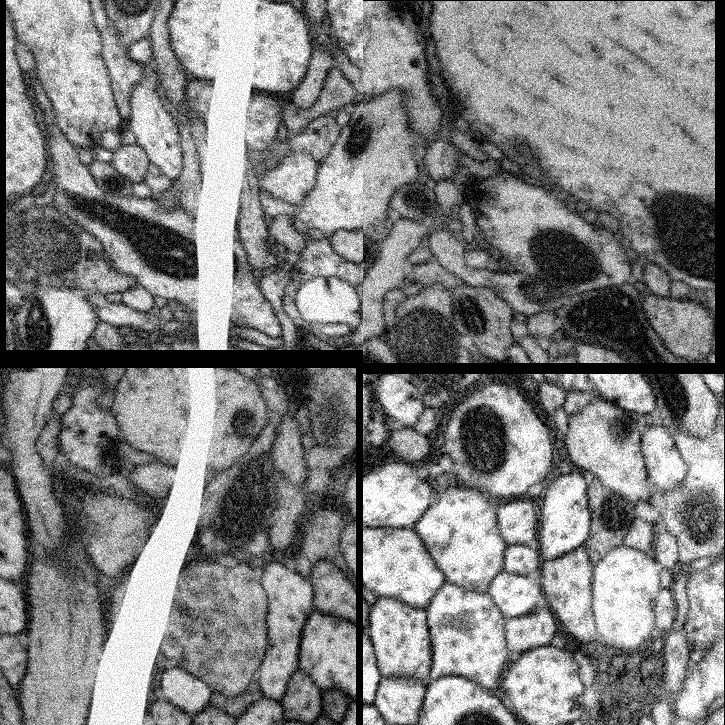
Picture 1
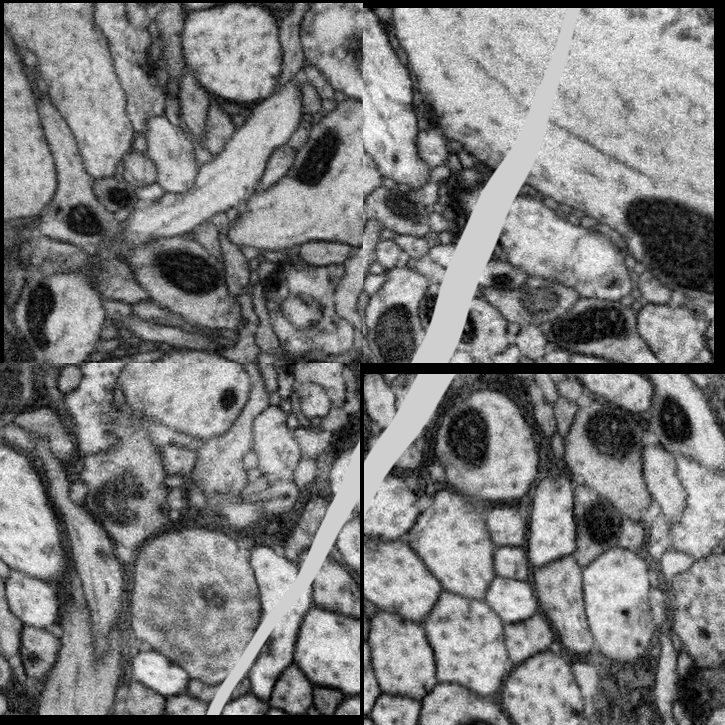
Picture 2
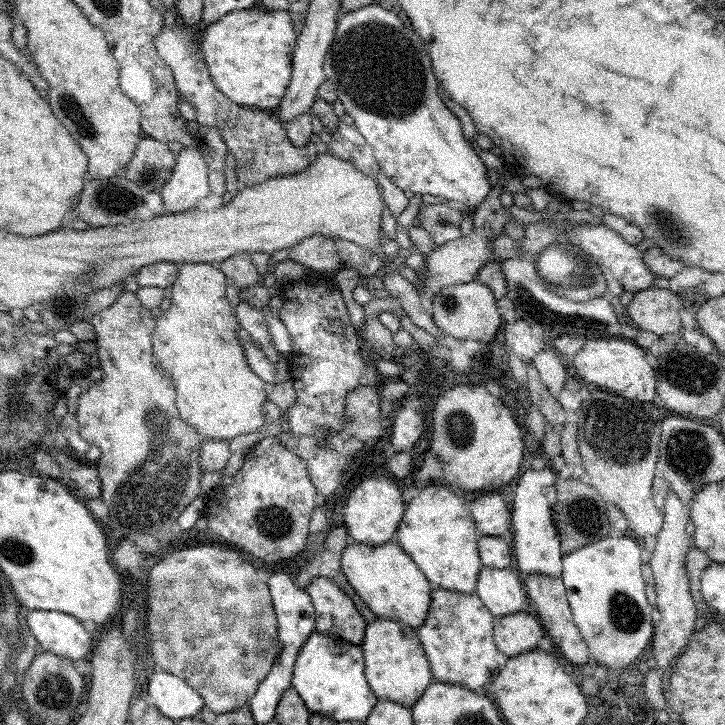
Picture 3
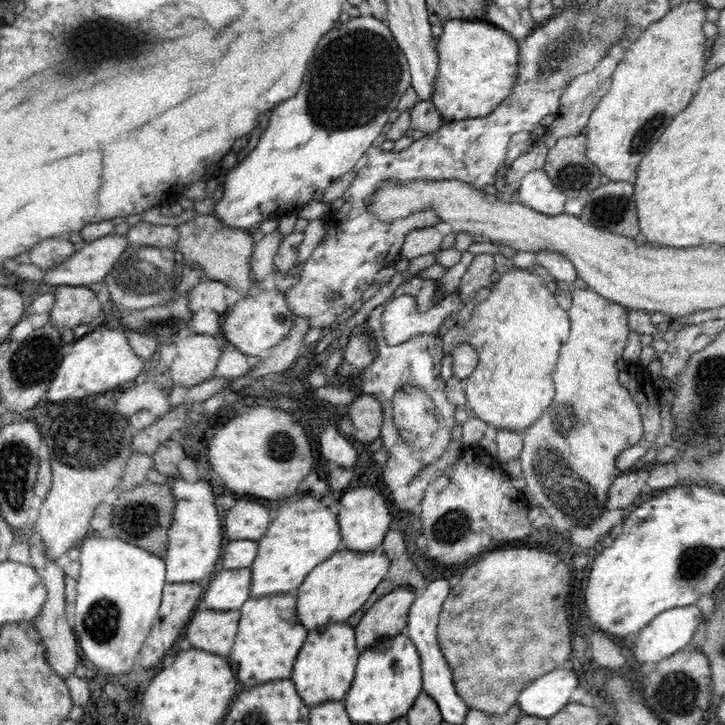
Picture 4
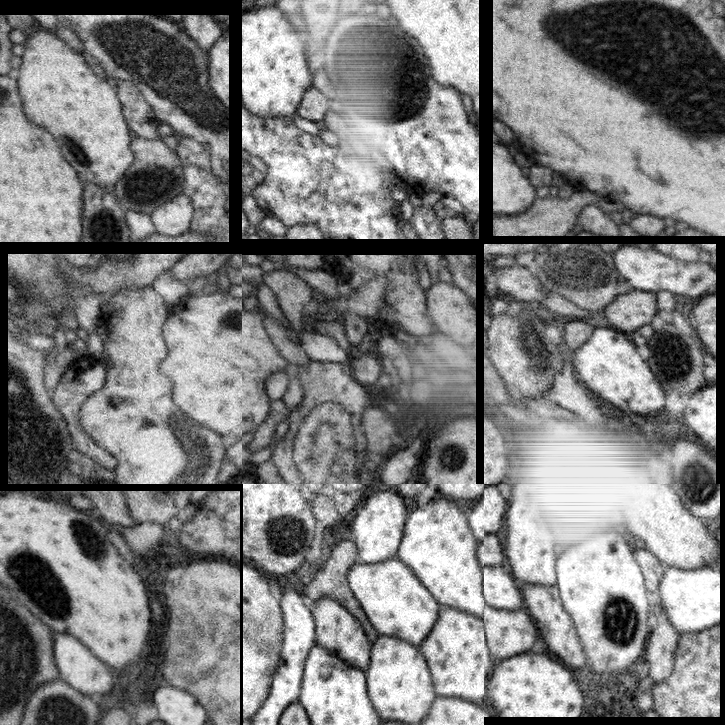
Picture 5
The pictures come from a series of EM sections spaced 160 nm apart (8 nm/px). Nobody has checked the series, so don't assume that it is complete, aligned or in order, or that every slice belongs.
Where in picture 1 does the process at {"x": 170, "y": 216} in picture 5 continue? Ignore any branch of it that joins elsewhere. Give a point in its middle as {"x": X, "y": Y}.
{"x": 157, "y": 134}

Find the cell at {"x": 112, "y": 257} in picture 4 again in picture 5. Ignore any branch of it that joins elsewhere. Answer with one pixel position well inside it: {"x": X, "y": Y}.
{"x": 646, "y": 270}

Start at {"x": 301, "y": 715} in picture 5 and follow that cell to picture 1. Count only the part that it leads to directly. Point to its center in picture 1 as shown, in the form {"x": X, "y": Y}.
{"x": 303, "y": 702}

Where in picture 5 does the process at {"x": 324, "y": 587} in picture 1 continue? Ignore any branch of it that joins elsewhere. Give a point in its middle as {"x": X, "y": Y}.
{"x": 337, "y": 631}

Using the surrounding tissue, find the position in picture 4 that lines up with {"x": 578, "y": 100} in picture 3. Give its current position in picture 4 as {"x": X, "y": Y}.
{"x": 151, "y": 101}

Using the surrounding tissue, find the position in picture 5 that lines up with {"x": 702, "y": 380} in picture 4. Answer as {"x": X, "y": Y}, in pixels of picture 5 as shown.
{"x": 16, "y": 378}

